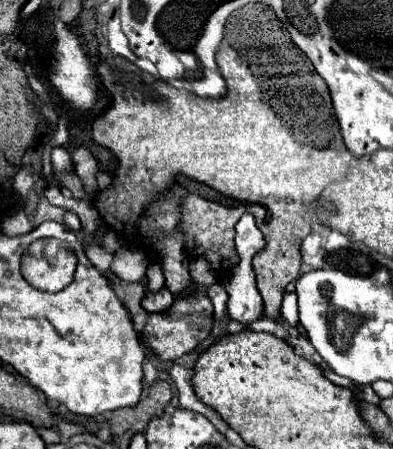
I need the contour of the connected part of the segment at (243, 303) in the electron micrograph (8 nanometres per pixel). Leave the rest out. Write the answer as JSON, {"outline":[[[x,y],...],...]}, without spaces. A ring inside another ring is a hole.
{"outline":[[[241,259],[239,265],[231,269],[223,285],[229,293],[229,299],[227,299],[229,319],[249,325],[263,317],[263,299],[255,285],[255,273],[251,269],[251,259]]]}

